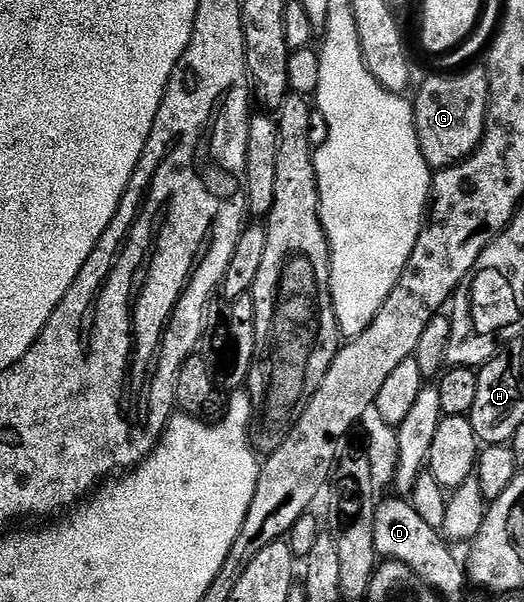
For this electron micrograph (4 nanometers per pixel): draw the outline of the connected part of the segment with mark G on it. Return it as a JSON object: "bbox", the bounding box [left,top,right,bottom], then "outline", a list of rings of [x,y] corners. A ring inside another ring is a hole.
{"bbox":[413,65,491,171],"outline":[[[482,65],[467,70],[464,74],[439,74],[436,78],[427,78],[419,88],[419,95],[413,98],[415,107],[415,127],[421,152],[432,171],[444,170],[446,166],[456,166],[466,160],[478,148],[487,131],[487,105],[491,102],[491,89],[487,71]]]}

